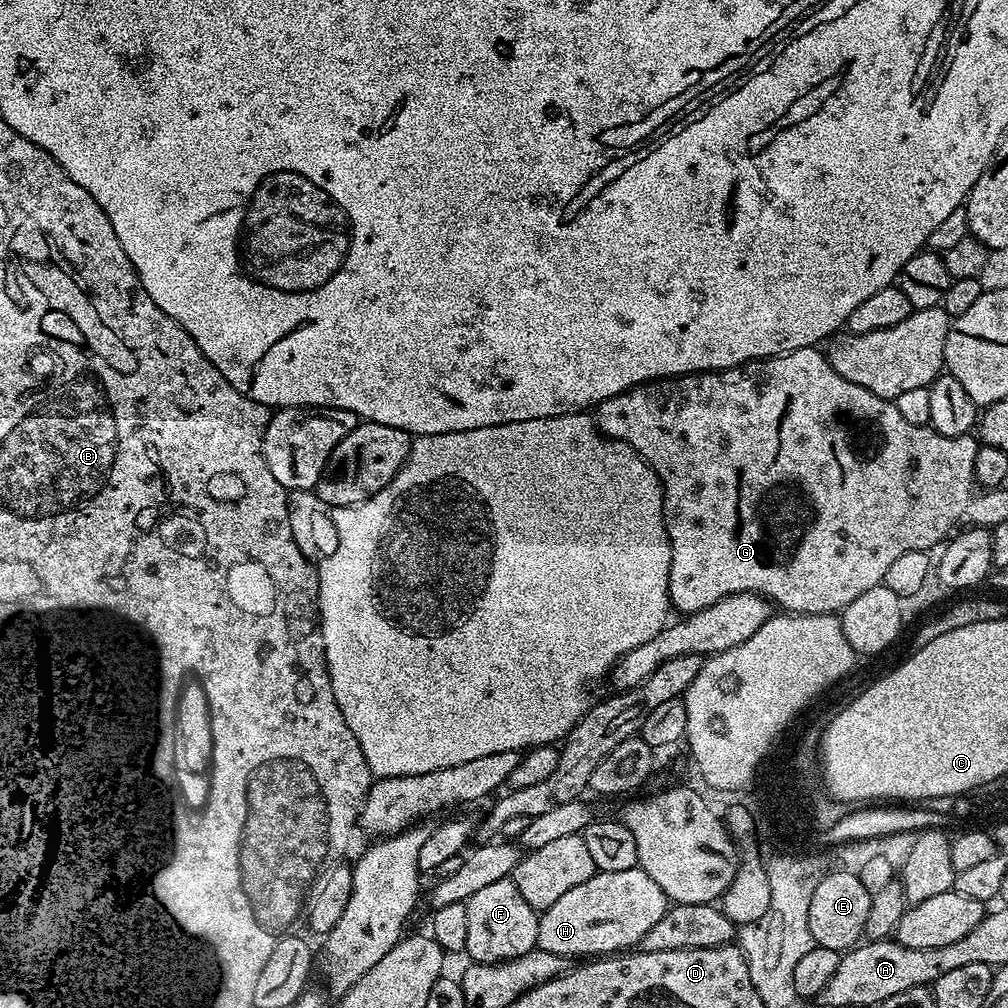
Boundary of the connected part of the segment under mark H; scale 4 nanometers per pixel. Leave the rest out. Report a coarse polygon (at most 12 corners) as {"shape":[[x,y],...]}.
{"shape":[[639,866],[597,872],[539,913],[536,948],[635,949],[669,907]]}

